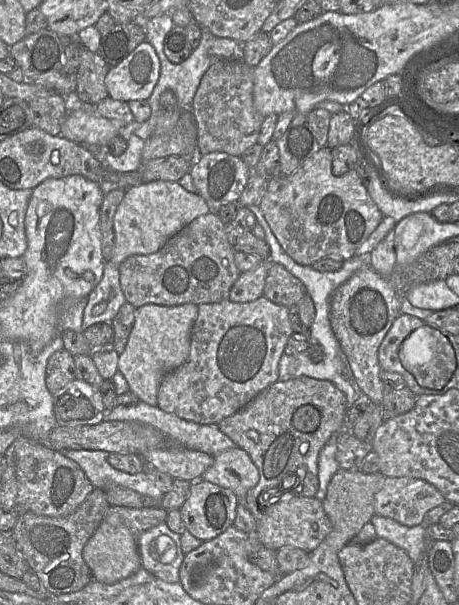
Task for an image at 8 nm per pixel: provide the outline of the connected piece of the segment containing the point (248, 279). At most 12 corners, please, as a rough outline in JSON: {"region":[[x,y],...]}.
{"region":[[270,262],[240,273],[228,299],[244,303],[264,296]]}

